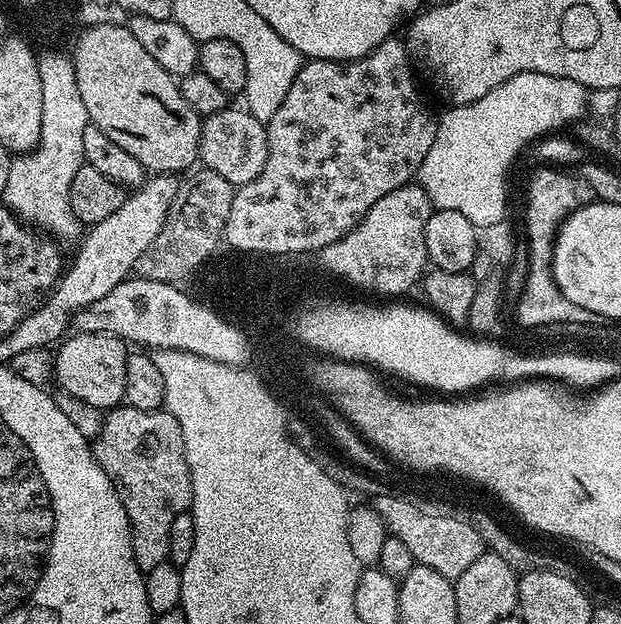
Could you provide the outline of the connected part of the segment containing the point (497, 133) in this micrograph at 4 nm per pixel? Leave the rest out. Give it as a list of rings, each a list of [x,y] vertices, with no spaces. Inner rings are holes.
[[[523,73],[506,79],[494,91],[474,99],[474,103],[452,105],[438,117],[434,144],[426,151],[422,167],[418,174],[418,184],[426,191],[436,209],[458,211],[470,219],[481,230],[496,225],[504,217],[504,208],[508,205],[508,168],[516,161],[520,152],[527,150],[533,143],[555,134],[563,125],[579,119],[589,112],[589,90],[583,89],[574,79],[542,75],[541,73]]]

